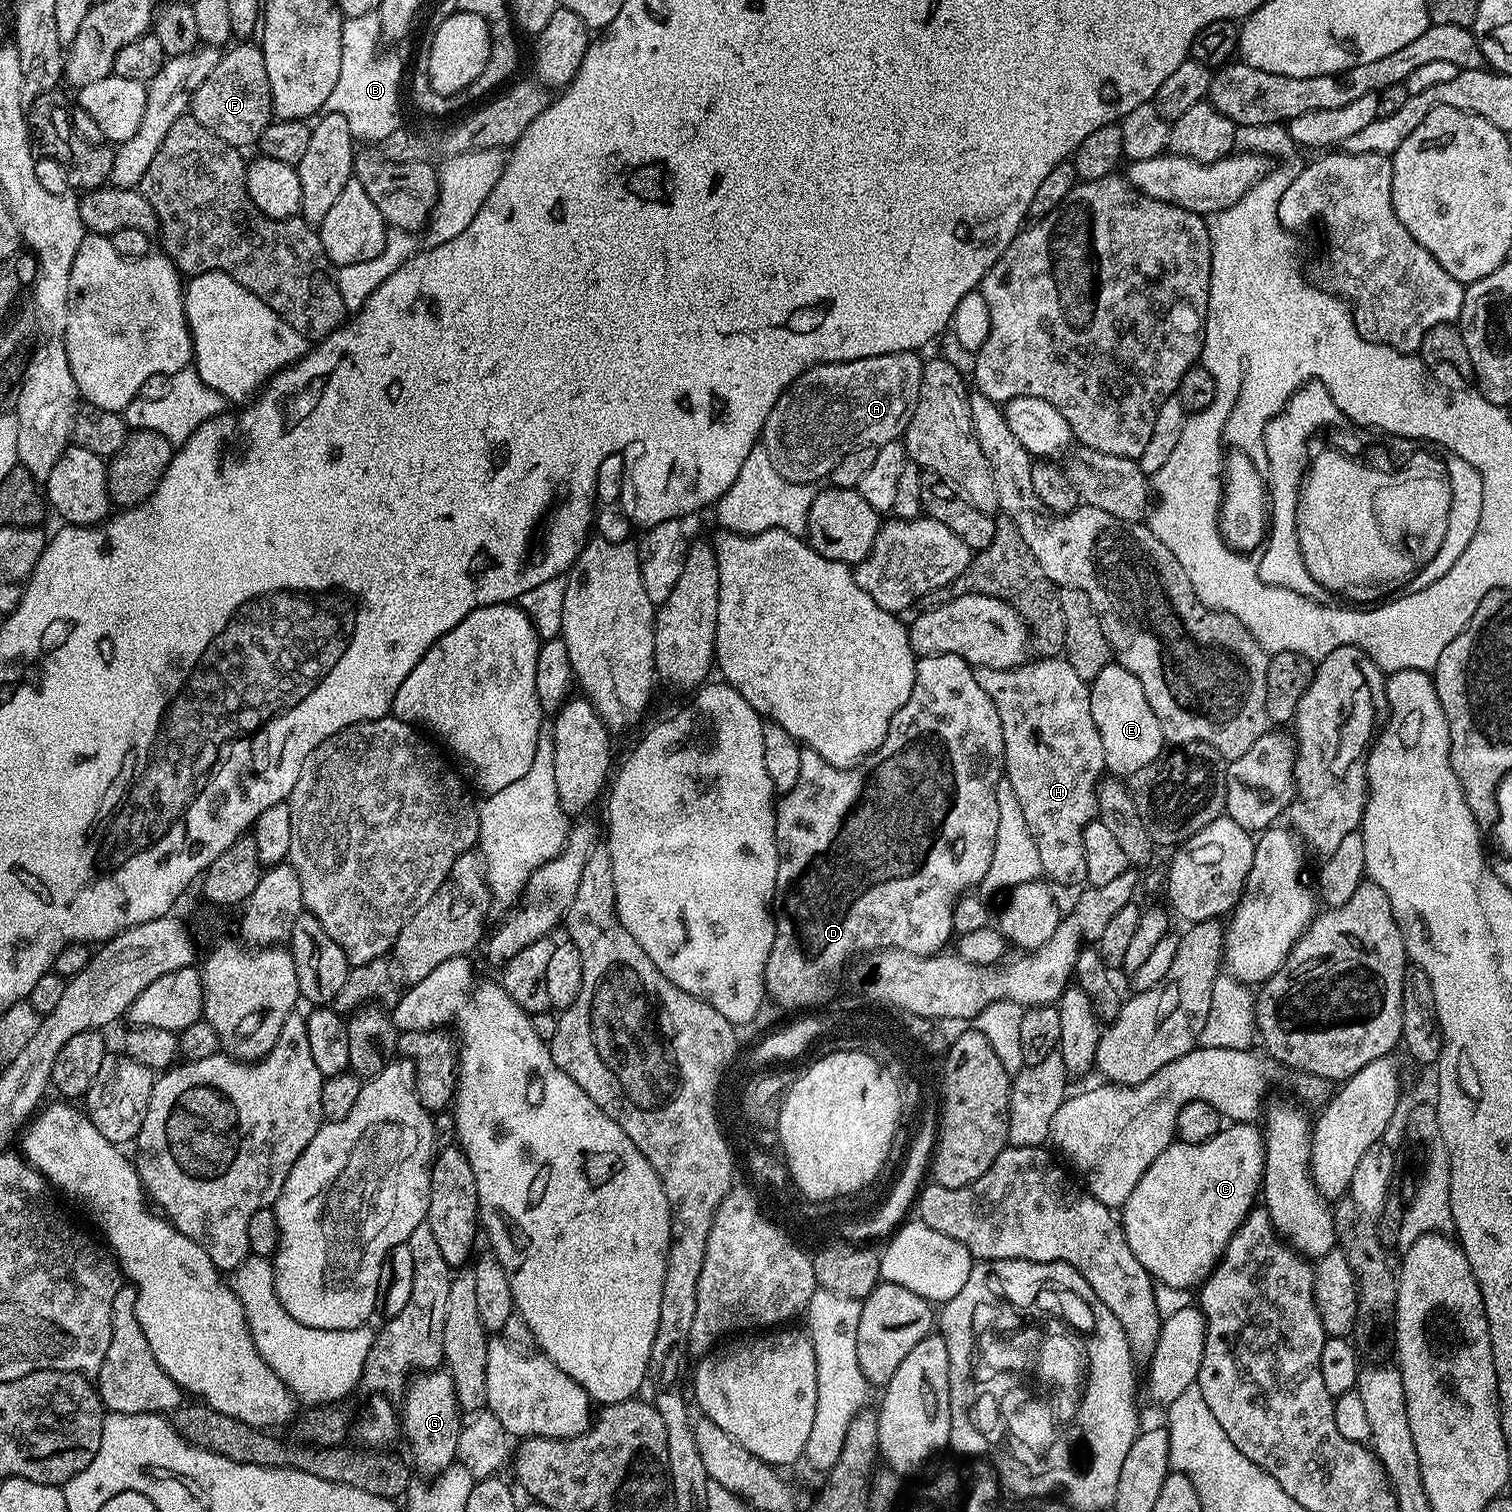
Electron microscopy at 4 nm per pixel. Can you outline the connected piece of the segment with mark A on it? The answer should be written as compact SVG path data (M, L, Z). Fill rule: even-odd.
M887 352L881 356L867 356L857 360L843 360L833 364L816 364L806 370L774 402L774 410L764 423L762 445L770 456L778 474L792 483L815 485L816 480L831 477L834 466L850 450L870 448L900 440L908 429L918 390L922 386L924 364L916 352Z

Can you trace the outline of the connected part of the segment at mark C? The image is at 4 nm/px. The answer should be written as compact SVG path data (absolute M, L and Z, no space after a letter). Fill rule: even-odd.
M1229 1123L1201 1144L1169 1144L1150 1162L1146 1174L1138 1178L1138 1186L1134 1186L1122 1209L1124 1237L1130 1250L1134 1250L1134 1258L1146 1266L1153 1281L1166 1287L1195 1289L1215 1270L1230 1238L1234 1238L1238 1226L1257 1207L1263 1183L1264 1134L1259 1123Z

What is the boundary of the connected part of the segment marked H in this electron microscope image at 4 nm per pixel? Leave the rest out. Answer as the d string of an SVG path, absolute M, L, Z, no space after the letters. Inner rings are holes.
M1036 658L1021 664L1019 668L1006 670L977 668L975 674L978 686L990 694L990 702L994 702L1002 722L1004 776L1010 786L1014 786L1018 802L1022 802L1026 824L1030 826L1030 834L1038 846L1041 873L1045 877L1048 875L1047 879L1053 885L1083 885L1086 881L1084 831L1088 824L1097 819L1096 790L1106 772L1102 738L1098 734L1098 726L1094 726L1094 714L1090 714L1089 681L1078 678L1074 666L1063 658Z

